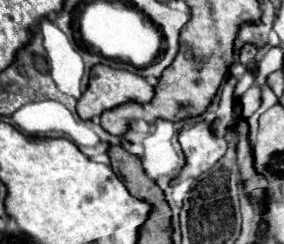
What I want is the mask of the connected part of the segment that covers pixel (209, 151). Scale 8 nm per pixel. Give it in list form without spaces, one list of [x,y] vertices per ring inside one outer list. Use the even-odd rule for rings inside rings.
[[[198,122],[182,130],[178,140],[188,158],[178,180],[184,180],[186,176],[200,176],[202,172],[210,170],[228,150],[228,144],[222,138],[216,138],[206,122]]]

